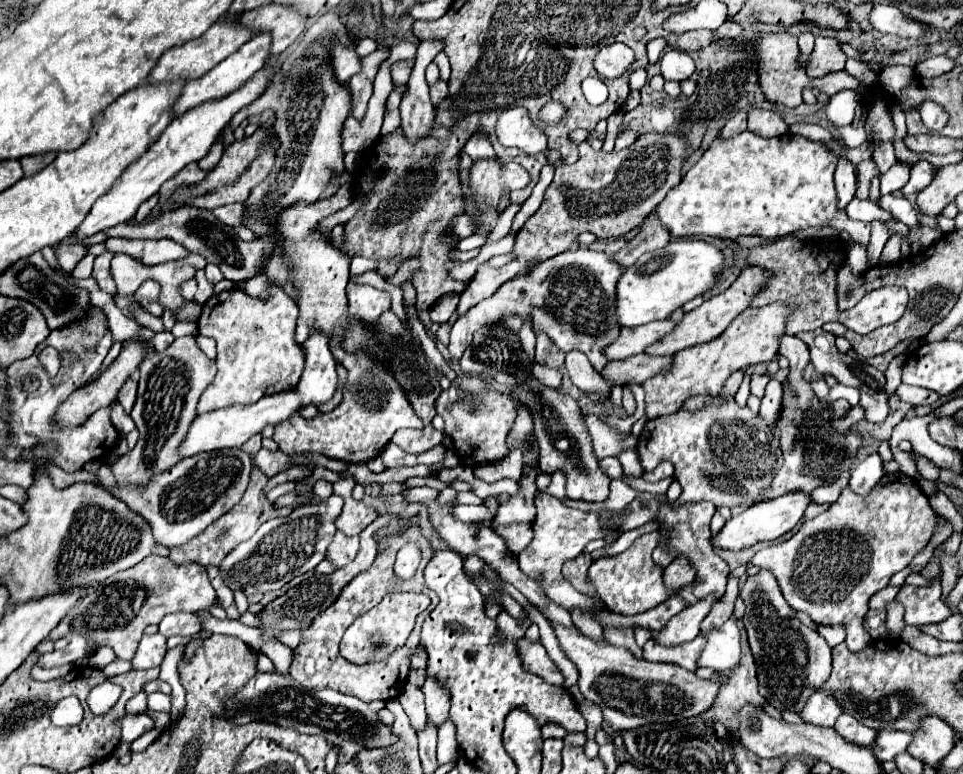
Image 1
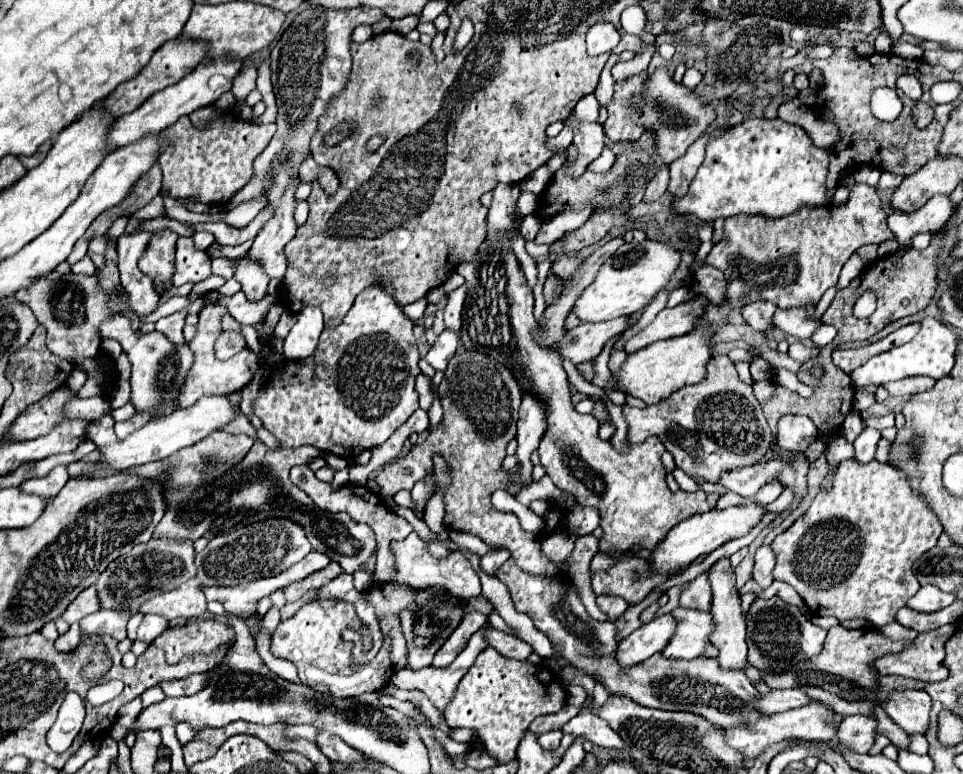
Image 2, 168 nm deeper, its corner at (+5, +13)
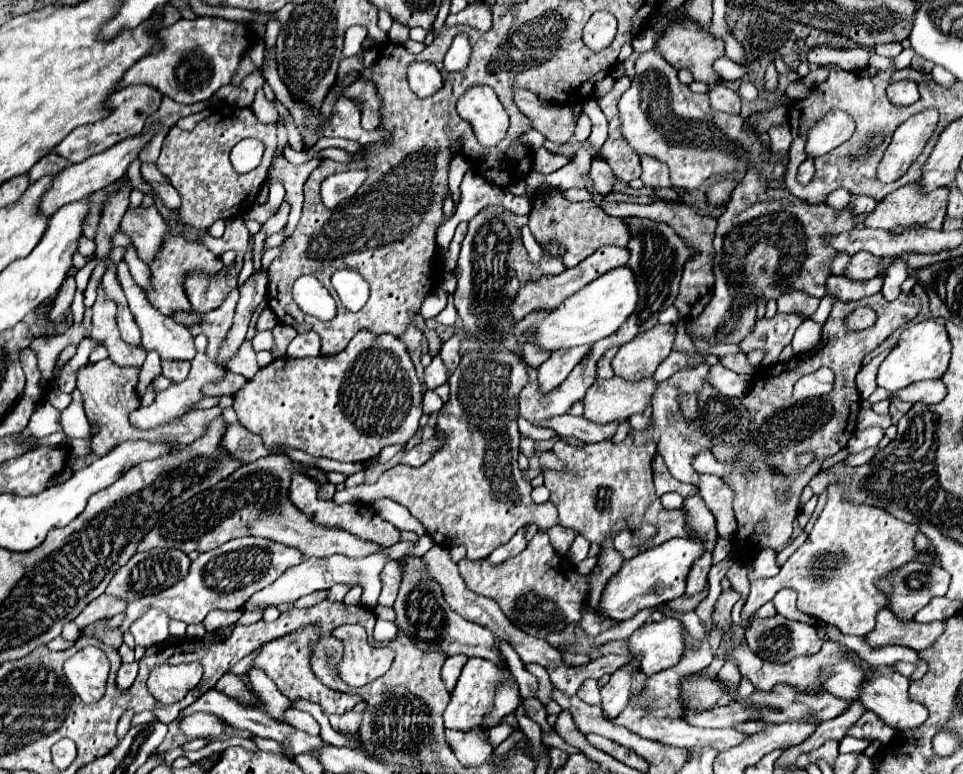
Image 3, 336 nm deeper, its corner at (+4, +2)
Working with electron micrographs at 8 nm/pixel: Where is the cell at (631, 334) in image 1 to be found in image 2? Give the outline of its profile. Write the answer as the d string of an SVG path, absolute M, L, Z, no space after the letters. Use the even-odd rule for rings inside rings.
M627 317L603 323L581 323L565 331L565 337L555 345L551 345L551 349L557 351L561 357L571 359L575 365L579 365L583 361L591 361L593 357L597 357L603 345L611 337L621 333L625 327L627 327Z

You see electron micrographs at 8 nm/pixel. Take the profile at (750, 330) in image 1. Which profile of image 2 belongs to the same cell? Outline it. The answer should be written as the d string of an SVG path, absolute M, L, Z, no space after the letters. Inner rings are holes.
M691 331L689 335L669 341L657 341L637 353L631 353L619 371L613 373L605 391L621 391L631 397L639 397L647 405L653 405L683 385L693 385L705 377L705 365L711 357L709 331Z

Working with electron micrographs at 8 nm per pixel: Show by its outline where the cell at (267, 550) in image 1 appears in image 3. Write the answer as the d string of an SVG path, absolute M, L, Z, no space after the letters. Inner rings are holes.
M236 538L230 540L206 554L200 554L192 566L186 578L182 578L176 586L154 594L154 596L146 596L142 600L130 602L126 608L126 616L120 624L122 632L128 632L128 626L138 620L140 616L144 616L150 608L160 608L164 610L170 618L174 620L184 620L186 624L196 624L202 622L206 618L206 614L214 608L222 608L222 610L238 610L244 606L244 602L258 590L270 586L276 578L280 578L280 574L290 568L296 566L304 560L304 554L298 548L274 542L274 540L266 540L266 538Z

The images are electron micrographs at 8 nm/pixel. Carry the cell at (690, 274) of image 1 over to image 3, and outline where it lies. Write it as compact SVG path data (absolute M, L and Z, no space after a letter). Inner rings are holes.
M618 266L570 298L566 298L558 308L554 308L548 318L544 318L534 328L534 342L540 344L540 350L554 352L560 348L572 348L580 344L594 344L610 334L614 334L636 310L638 304L638 282L634 276L634 270L630 266Z

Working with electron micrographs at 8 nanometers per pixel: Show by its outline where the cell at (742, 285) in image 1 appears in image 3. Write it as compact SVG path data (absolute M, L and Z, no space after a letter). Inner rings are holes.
M656 324L652 330L638 334L632 342L620 346L618 354L612 360L614 374L626 380L652 376L658 364L672 352L674 338L674 324Z

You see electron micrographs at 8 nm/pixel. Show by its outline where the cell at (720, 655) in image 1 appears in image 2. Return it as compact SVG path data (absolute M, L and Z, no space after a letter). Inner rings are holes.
M677 607L671 611L671 615L677 621L677 629L661 655L667 659L693 659L703 655L713 631L711 613Z

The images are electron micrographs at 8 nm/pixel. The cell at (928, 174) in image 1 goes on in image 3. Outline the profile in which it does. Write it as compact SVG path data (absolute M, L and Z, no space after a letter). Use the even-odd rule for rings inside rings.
M854 196L852 202L848 204L848 208L854 208L858 214L870 214L876 204L878 202L874 198L870 198L870 196Z

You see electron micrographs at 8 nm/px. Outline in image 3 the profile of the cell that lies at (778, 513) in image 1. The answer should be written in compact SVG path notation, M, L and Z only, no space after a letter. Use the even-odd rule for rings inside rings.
M670 538L664 544L640 552L632 560L624 560L618 574L608 582L602 596L602 616L614 620L628 620L636 612L652 606L666 604L674 598L680 598L686 590L686 576L692 568L694 560L698 560L706 552L706 542L702 538Z

